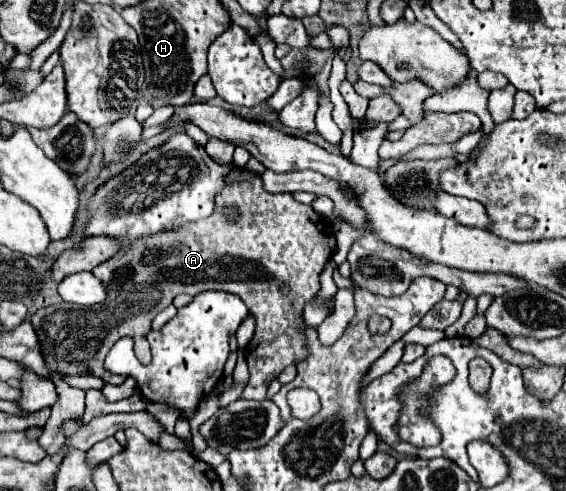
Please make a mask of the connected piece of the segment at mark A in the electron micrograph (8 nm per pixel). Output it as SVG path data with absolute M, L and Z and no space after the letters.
M237 169L237 175L229 179L229 187L215 197L219 207L239 207L241 217L235 225L227 225L225 217L215 213L197 223L183 223L177 231L141 239L129 251L121 251L99 265L93 273L109 289L105 303L93 307L59 303L31 315L47 367L63 375L91 373L105 383L121 385L125 377L103 367L105 355L115 341L129 335L134 340L137 358L144 365L149 364L152 356L145 335L151 329L153 317L181 293L199 295L201 291L215 289L243 299L257 319L255 335L247 345L249 381L241 397L263 401L267 393L271 399L281 389L277 375L287 365L308 355L303 335L303 305L317 295L317 277L337 249L329 221L313 213L309 205L297 203L290 194L269 193L263 189L259 173Z

